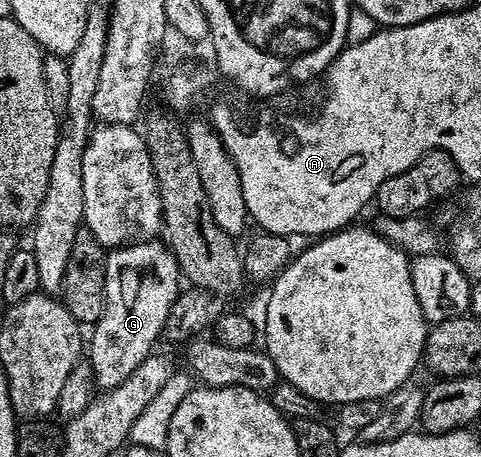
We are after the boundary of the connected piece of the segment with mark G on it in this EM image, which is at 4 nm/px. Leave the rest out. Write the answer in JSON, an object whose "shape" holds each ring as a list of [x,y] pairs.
{"shape":[[[134,241],[124,246],[114,247],[106,254],[106,303],[102,316],[91,327],[93,336],[87,339],[87,362],[93,370],[93,382],[98,388],[117,387],[154,350],[157,338],[162,338],[165,322],[172,311],[172,305],[179,294],[177,282],[182,282],[183,276],[177,269],[177,259],[168,246],[161,241]]]}

